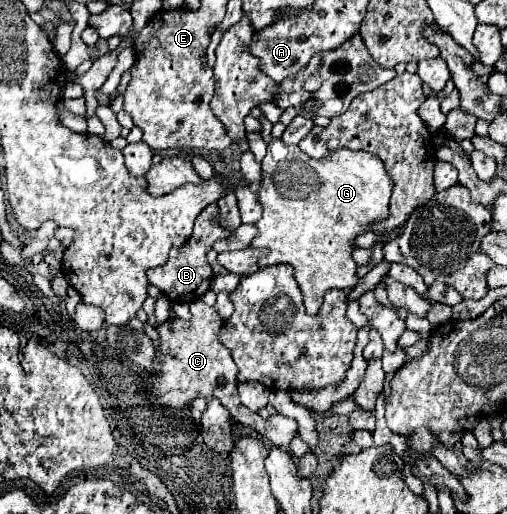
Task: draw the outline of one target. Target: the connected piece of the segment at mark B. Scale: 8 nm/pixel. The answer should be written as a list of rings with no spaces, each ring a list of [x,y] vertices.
[[[212,203],[204,209],[197,217],[194,223],[194,233],[190,235],[190,239],[186,241],[186,245],[182,248],[172,248],[170,251],[170,261],[164,263],[162,267],[154,267],[147,271],[147,278],[152,285],[156,285],[160,291],[164,291],[168,295],[170,301],[174,303],[188,303],[194,299],[200,299],[212,285],[214,273],[212,267],[208,265],[208,251],[212,249],[214,241],[218,239],[226,239],[230,237],[230,229],[224,229],[220,225],[220,211],[218,205]]]

